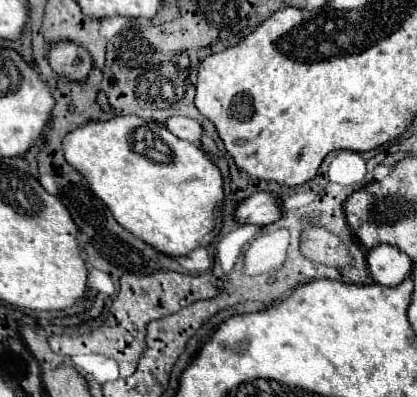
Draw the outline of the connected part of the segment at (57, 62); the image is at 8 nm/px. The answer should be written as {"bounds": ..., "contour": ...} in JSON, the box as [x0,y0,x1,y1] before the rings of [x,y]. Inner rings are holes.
{"bounds":[49,42,93,80],"contour":[[[55,42],[49,50],[51,68],[69,80],[85,80],[93,68],[89,52],[77,42]]]}

